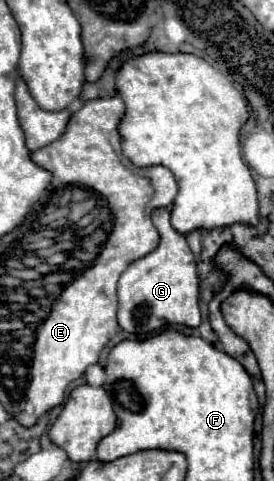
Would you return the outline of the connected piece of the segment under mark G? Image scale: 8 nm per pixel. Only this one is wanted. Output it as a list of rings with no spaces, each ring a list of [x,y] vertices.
[[[155,209],[153,225],[157,227],[161,241],[155,251],[137,259],[127,267],[127,271],[119,279],[117,295],[119,295],[119,325],[135,335],[151,335],[151,331],[159,331],[165,325],[187,325],[197,327],[201,323],[199,313],[199,277],[197,277],[197,259],[189,249],[189,243],[183,235],[173,231],[169,211]]]

